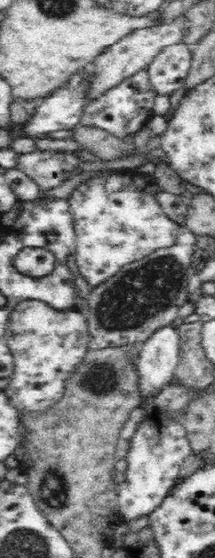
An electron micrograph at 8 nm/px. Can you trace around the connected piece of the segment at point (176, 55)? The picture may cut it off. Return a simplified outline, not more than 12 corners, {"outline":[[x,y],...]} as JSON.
{"outline":[[192,45],[160,49],[146,68],[155,93],[169,95],[186,84]]}

